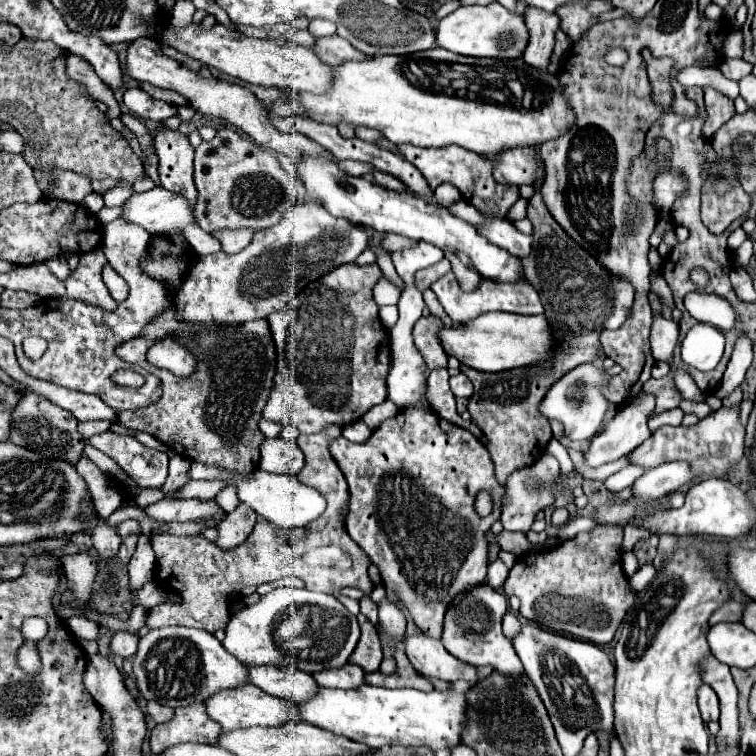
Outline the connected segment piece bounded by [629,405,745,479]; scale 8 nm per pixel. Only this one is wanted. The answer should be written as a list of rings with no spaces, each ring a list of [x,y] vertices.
[[[739,405],[733,409],[721,407],[719,411],[711,413],[709,417],[701,419],[693,427],[659,427],[645,439],[637,449],[629,453],[629,463],[639,465],[643,469],[659,467],[667,461],[687,461],[695,479],[703,477],[723,477],[743,459],[745,455],[745,427],[739,423]]]

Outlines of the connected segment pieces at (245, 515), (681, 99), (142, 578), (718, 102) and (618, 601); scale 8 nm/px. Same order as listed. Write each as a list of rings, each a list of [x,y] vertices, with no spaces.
[[[241,503],[233,513],[225,515],[225,519],[217,525],[219,535],[215,539],[215,545],[225,551],[239,547],[249,537],[255,521],[257,521],[257,515],[253,513],[253,509]]]
[[[675,85],[675,103],[673,103],[673,111],[683,115],[683,117],[697,117],[699,107],[687,97],[685,87],[683,85]]]
[[[141,535],[137,541],[137,549],[127,565],[129,569],[129,589],[135,591],[139,587],[143,587],[151,577],[153,577],[153,569],[155,569],[155,553],[151,549],[151,541],[149,537]]]
[[[705,87],[705,107],[707,107],[709,117],[705,121],[703,135],[705,135],[705,139],[711,139],[711,135],[735,115],[735,107],[733,107],[731,99],[727,99],[723,93],[719,93],[711,87]]]
[[[597,525],[593,531],[579,533],[573,541],[549,553],[521,555],[509,571],[503,589],[509,597],[519,597],[521,617],[545,629],[605,645],[613,639],[627,609],[635,601],[635,593],[629,589],[619,565],[621,553],[617,545],[621,541],[621,527]]]

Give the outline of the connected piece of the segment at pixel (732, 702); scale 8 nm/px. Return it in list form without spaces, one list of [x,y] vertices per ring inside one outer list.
[[[707,657],[703,659],[703,681],[713,687],[713,691],[717,693],[719,701],[721,701],[721,729],[717,733],[717,741],[719,739],[727,739],[727,743],[731,741],[739,741],[739,721],[737,721],[737,687],[731,679],[729,667],[723,665],[721,661],[717,661],[715,657]]]

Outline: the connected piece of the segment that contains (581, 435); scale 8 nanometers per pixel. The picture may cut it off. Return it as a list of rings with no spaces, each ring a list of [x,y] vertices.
[[[583,363],[583,365],[575,367],[573,371],[569,371],[565,377],[561,377],[551,387],[547,397],[539,405],[539,409],[547,419],[561,421],[565,425],[565,433],[569,435],[569,439],[573,439],[573,441],[591,439],[601,429],[605,411],[609,409],[609,401],[603,397],[603,385],[609,379],[611,377],[603,369],[599,369],[591,363]]]

